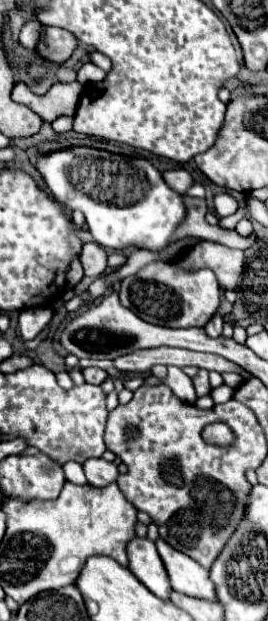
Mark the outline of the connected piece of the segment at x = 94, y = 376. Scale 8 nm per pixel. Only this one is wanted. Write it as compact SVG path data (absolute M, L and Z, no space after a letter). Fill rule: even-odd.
M84 368L82 374L84 374L84 380L88 384L98 384L98 386L108 378L108 374L104 370L100 370L100 368Z

